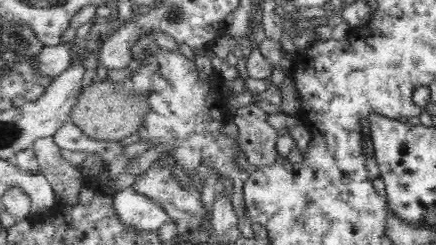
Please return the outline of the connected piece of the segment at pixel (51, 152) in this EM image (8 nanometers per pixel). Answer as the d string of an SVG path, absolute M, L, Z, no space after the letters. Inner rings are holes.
M53 136L39 138L31 146L36 153L39 172L50 179L56 194L55 204L76 204L78 194L85 184L80 168L76 168L69 162L61 159L60 147Z

